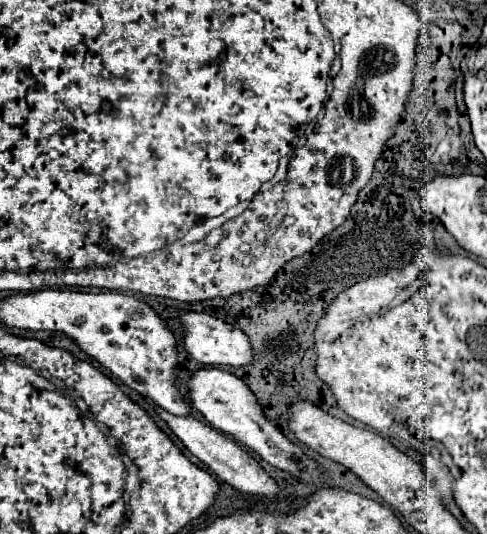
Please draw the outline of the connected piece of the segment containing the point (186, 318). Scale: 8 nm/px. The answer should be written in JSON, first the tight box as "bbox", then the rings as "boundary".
{"bbox":[181,312,253,368],"boundary":[[[183,312],[181,322],[185,328],[185,350],[201,364],[215,368],[243,368],[253,364],[253,346],[247,334],[207,312]]]}

